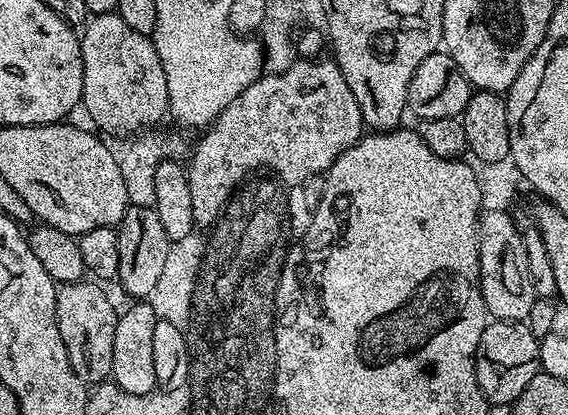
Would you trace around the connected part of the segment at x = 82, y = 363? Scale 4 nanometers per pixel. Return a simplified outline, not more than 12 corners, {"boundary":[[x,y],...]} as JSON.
{"boundary":[[97,282],[58,287],[56,325],[76,377],[111,378],[119,312]]}

